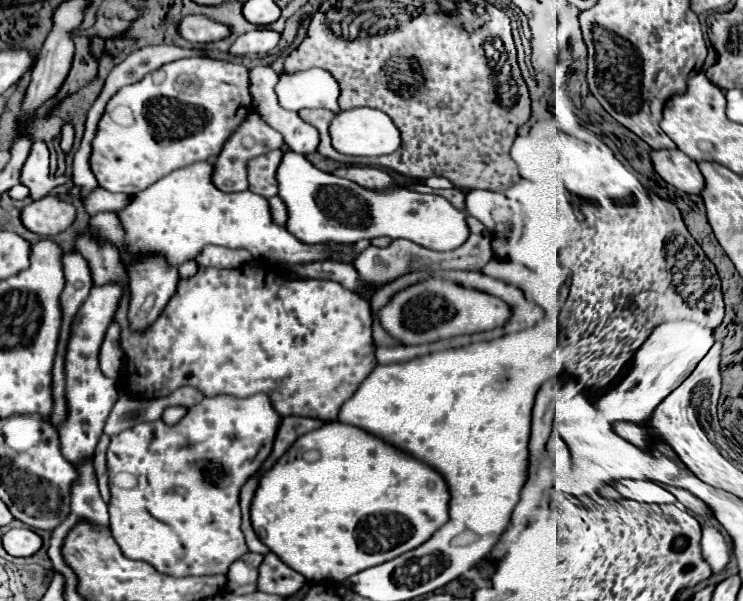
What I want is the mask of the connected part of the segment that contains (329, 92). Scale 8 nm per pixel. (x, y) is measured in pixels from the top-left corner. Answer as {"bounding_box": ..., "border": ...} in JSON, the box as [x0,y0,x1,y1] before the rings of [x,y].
{"bounding_box":[276,69,340,111],"border":[[[308,69],[298,73],[282,73],[276,85],[278,103],[288,111],[326,107],[338,109],[340,87],[324,69]]]}

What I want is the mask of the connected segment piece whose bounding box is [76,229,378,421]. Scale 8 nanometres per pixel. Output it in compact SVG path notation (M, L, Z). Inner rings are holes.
M88 229L76 241L76 251L86 257L94 285L106 285L120 281L124 293L114 313L114 321L120 325L120 345L126 355L126 367L122 385L128 395L140 399L166 397L172 391L190 385L204 397L230 395L230 397L252 397L266 393L272 399L274 409L282 415L300 415L320 421L336 421L340 407L354 395L358 385L376 367L374 339L372 339L372 317L368 301L360 299L352 291L344 289L336 281L308 279L300 281L288 277L288 271L276 267L270 261L260 261L260 273L256 259L236 269L198 267L196 275L178 281L178 291L162 309L156 323L146 331L132 331L128 323L130 289L124 265L116 249L110 243L98 241Z

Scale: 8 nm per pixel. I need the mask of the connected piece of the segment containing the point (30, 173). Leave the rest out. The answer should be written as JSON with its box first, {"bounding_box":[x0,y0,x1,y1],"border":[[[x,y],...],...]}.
{"bounding_box":[20,141,56,199],"border":[[[36,141],[30,149],[28,161],[20,171],[20,183],[30,189],[30,195],[36,195],[36,199],[42,199],[48,195],[56,181],[48,175],[48,147],[42,141]]]}

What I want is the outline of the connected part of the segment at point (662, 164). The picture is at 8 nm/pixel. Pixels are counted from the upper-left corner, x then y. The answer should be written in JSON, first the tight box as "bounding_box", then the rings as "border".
{"bounding_box":[652,149,704,195],"border":[[[680,149],[652,151],[652,165],[666,183],[684,193],[698,195],[704,189],[704,177],[698,165]]]}

